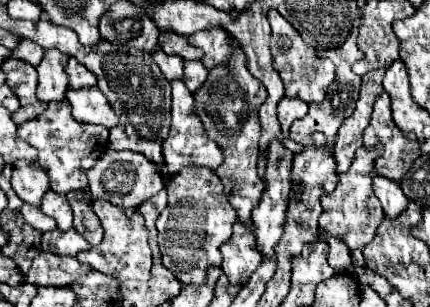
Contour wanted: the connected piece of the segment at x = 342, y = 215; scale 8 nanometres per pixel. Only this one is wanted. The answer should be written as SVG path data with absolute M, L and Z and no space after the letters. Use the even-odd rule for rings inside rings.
M379 145L372 150L367 150L365 146L361 146L355 152L355 158L353 158L351 168L345 174L339 176L337 188L331 194L323 194L321 196L323 214L319 218L319 230L321 232L329 232L333 236L343 236L345 238L345 244L351 250L365 248L373 240L373 236L377 232L377 226L383 220L383 208L379 206L379 200L375 198L373 188L371 188L373 164L375 164L375 158L381 156L381 150L383 148Z

